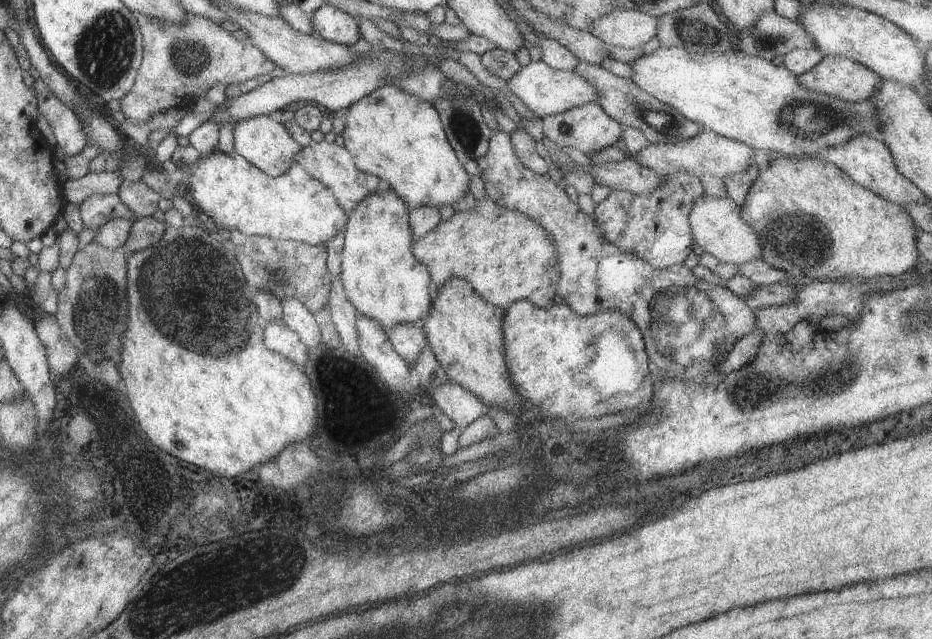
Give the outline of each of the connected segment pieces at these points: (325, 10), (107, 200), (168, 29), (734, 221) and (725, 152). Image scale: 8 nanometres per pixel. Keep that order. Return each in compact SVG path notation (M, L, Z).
M323 4L310 18L314 32L328 42L352 46L356 44L361 34L355 17L338 10L331 4Z
M92 194L88 196L80 205L80 218L83 222L83 228L96 230L103 224L122 217L130 222L140 220L118 194Z
M184 12L185 20L182 24L172 24L166 20L152 18L148 15L137 14L138 26L143 36L144 56L142 66L138 69L136 80L130 92L121 98L121 111L132 124L147 124L158 112L169 108L189 108L197 99L204 97L214 84L242 84L245 80L269 74L276 68L275 64L254 48L251 42L240 42L230 31L224 30L217 22Z
M700 196L689 214L690 226L695 244L704 249L704 252L711 254L725 263L734 263L738 267L750 260L762 259L761 239L754 232L750 224L742 220L741 207L730 197L716 198L714 196Z
M705 129L698 133L698 136L692 136L688 140L672 144L649 143L646 148L642 148L640 152L636 152L632 156L635 158L632 159L634 162L638 162L640 166L646 166L646 168L652 168L661 177L684 171L697 177L711 174L723 178L730 174L736 174L736 172L744 172L752 164L756 150L743 142L720 136Z

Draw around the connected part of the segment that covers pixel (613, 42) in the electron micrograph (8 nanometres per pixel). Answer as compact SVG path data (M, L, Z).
M616 9L594 20L590 34L609 46L634 50L643 49L656 36L658 20L645 12Z

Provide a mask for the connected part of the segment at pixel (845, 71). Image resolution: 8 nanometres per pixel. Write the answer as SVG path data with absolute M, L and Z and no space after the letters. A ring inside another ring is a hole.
M823 56L810 72L798 74L796 78L798 84L812 92L828 94L851 103L872 98L883 80L876 72L844 56Z

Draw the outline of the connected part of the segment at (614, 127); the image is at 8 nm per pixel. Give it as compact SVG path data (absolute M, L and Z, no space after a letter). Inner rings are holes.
M594 102L543 118L544 135L550 142L554 142L558 149L574 148L585 155L620 144L623 127Z

